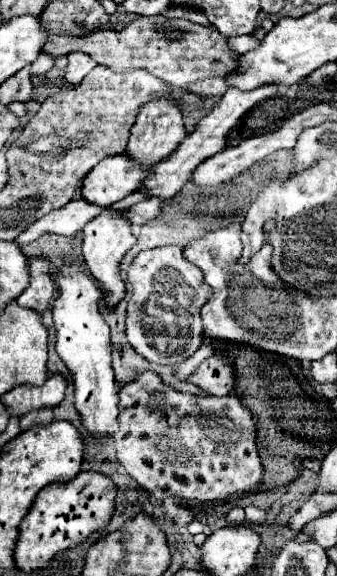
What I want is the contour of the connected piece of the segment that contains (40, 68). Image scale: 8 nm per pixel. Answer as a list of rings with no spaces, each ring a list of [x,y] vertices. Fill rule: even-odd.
[[[39,53],[39,57],[31,65],[31,75],[39,75],[39,77],[45,75],[53,67],[53,63],[55,63],[55,57],[53,55],[45,57],[45,53]]]

